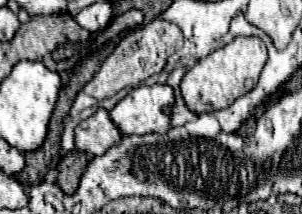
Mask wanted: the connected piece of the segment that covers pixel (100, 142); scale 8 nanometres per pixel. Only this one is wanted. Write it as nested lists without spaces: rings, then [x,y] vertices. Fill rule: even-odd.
[[[98,108],[90,118],[82,120],[74,128],[74,144],[78,150],[88,152],[92,156],[102,156],[110,146],[118,144],[122,134],[112,124],[108,112]]]

